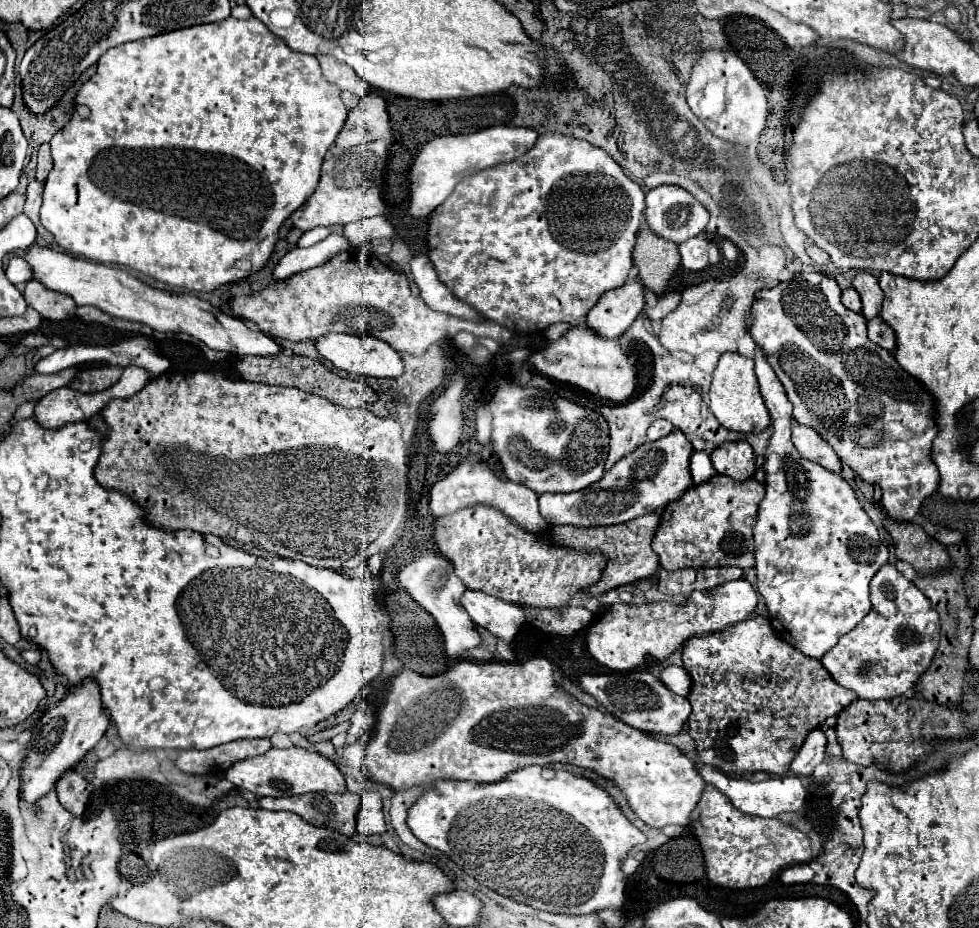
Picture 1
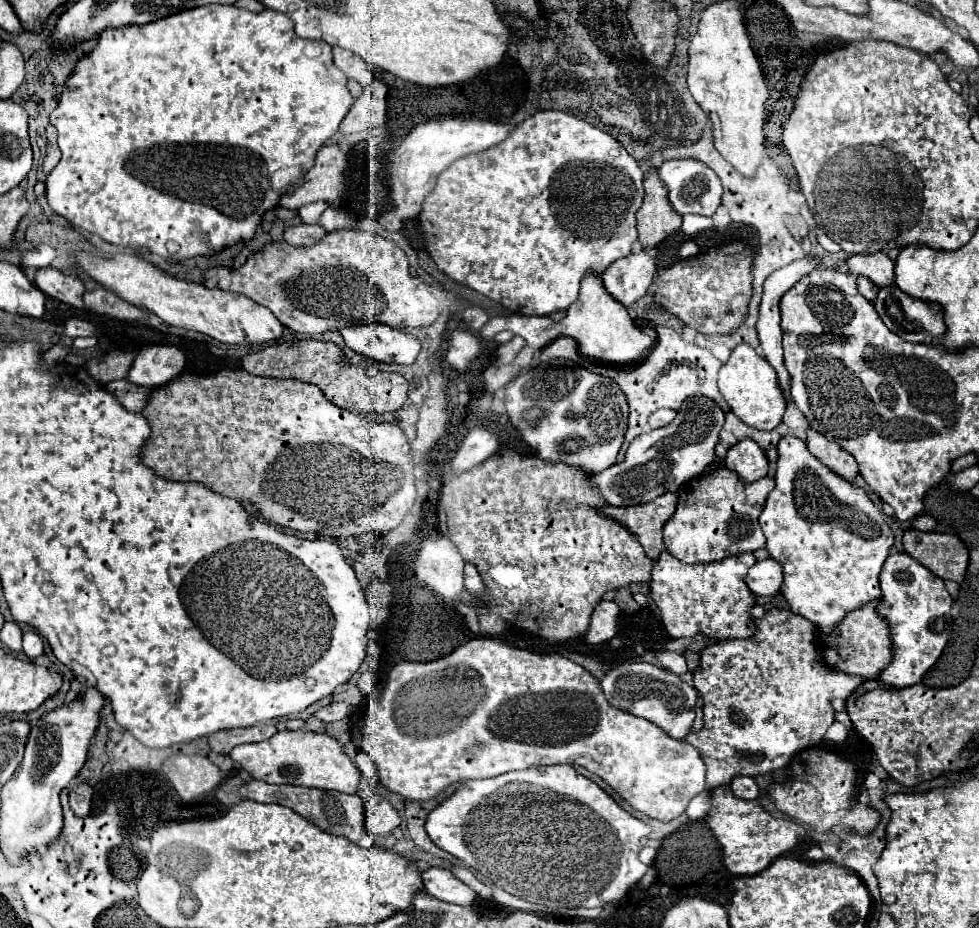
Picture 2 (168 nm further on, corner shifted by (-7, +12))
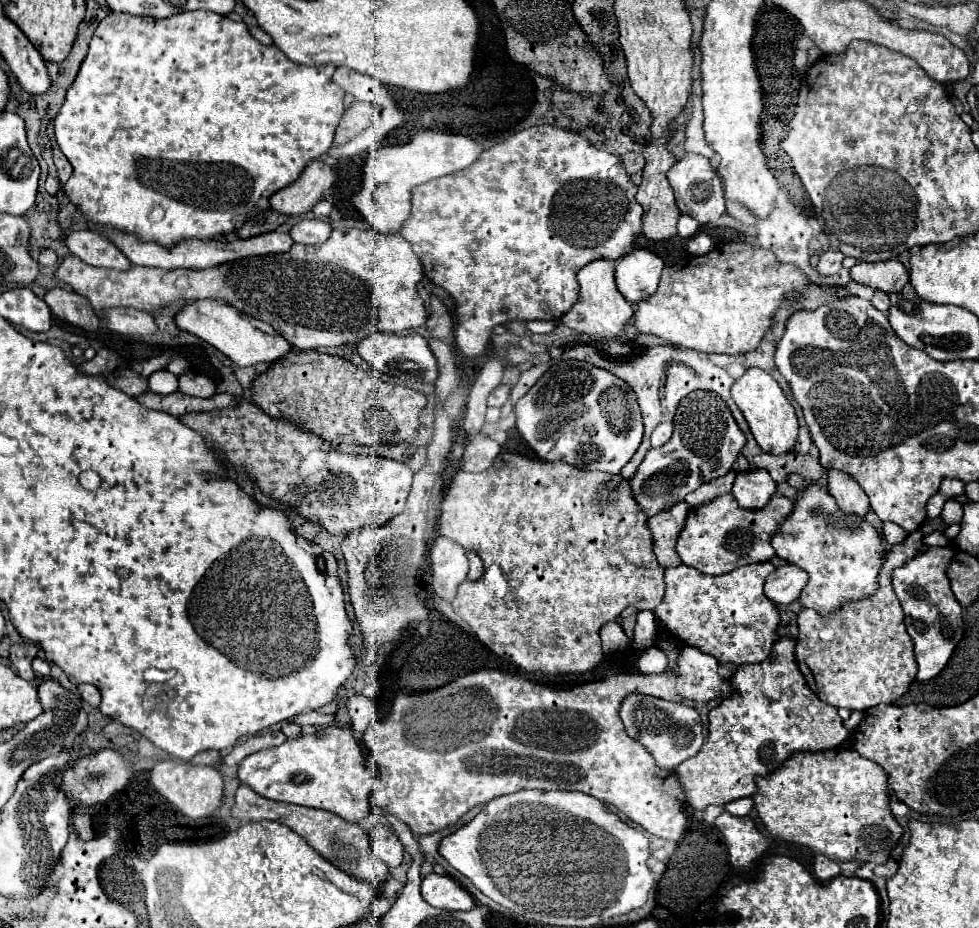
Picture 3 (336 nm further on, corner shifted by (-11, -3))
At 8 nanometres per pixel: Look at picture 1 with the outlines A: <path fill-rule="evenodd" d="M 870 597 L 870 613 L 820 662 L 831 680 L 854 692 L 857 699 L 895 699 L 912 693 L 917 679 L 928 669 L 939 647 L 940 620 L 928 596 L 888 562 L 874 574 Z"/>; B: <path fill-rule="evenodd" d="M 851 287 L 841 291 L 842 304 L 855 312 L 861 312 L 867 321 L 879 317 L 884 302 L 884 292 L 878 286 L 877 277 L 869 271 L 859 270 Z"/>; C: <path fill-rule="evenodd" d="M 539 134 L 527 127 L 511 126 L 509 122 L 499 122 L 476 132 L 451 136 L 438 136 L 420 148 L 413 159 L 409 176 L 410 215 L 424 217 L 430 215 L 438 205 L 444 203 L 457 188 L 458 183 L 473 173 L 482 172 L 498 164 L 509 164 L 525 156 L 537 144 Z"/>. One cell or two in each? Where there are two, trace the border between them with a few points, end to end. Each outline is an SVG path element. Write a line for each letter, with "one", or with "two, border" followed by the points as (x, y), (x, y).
A: one
B: two, border (851, 287), (858, 294), (861, 311)
C: one

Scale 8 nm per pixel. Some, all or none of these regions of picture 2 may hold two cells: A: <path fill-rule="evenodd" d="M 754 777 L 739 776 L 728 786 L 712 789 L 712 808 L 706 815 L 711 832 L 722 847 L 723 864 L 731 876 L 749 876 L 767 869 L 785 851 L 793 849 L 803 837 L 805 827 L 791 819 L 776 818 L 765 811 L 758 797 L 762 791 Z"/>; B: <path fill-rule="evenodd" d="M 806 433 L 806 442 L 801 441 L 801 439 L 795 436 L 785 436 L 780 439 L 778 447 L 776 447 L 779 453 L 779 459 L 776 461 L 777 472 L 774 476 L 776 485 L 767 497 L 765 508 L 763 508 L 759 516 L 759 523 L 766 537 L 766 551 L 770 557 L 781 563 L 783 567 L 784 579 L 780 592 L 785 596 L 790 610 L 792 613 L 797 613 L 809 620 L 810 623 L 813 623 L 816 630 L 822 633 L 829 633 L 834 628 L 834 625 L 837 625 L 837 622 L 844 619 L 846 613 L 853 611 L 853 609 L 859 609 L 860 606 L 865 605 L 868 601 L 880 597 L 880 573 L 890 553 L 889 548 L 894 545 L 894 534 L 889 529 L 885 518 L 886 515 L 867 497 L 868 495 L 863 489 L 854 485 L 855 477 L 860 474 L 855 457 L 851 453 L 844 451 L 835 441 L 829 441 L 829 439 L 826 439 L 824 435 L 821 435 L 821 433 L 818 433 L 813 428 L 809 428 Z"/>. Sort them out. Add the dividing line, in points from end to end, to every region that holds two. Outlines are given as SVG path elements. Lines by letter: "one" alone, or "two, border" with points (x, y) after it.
A: two, border (729, 786), (731, 792), (739, 798), (756, 799)
B: two, border (806, 442), (807, 448), (826, 466), (837, 475), (852, 483)

